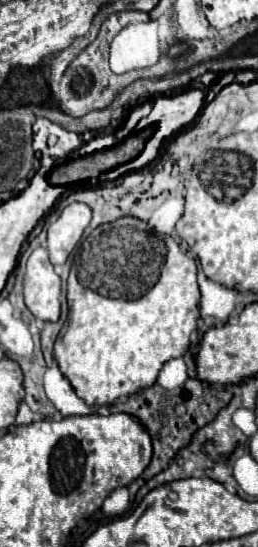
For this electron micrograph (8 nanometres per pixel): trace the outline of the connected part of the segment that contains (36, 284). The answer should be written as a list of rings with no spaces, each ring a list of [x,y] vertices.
[[[36,248],[30,254],[30,258],[26,262],[26,274],[24,274],[24,296],[26,296],[28,310],[38,320],[56,322],[60,318],[60,279],[62,284],[66,271],[71,269],[72,261],[73,257],[68,256],[64,264],[50,264],[46,248]]]

